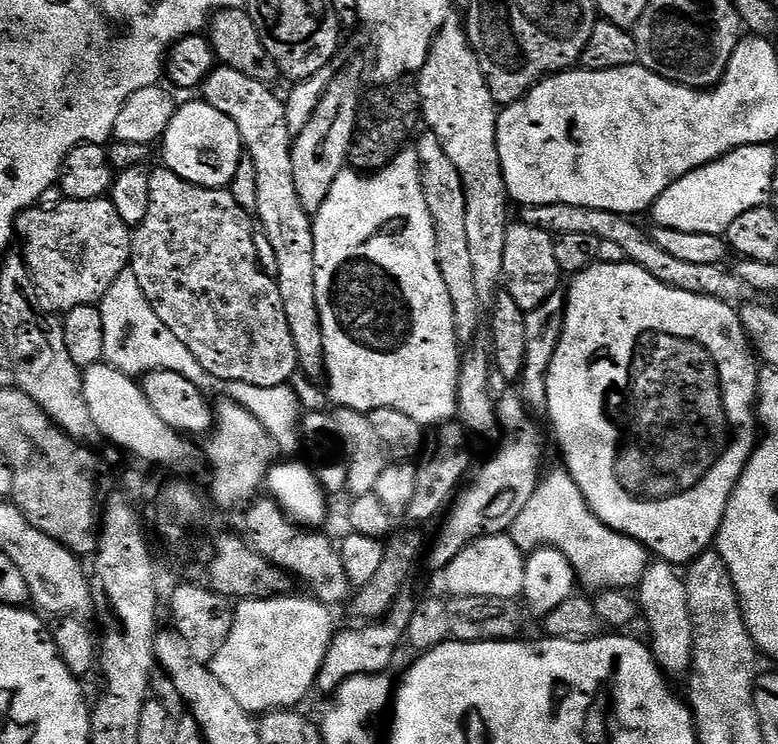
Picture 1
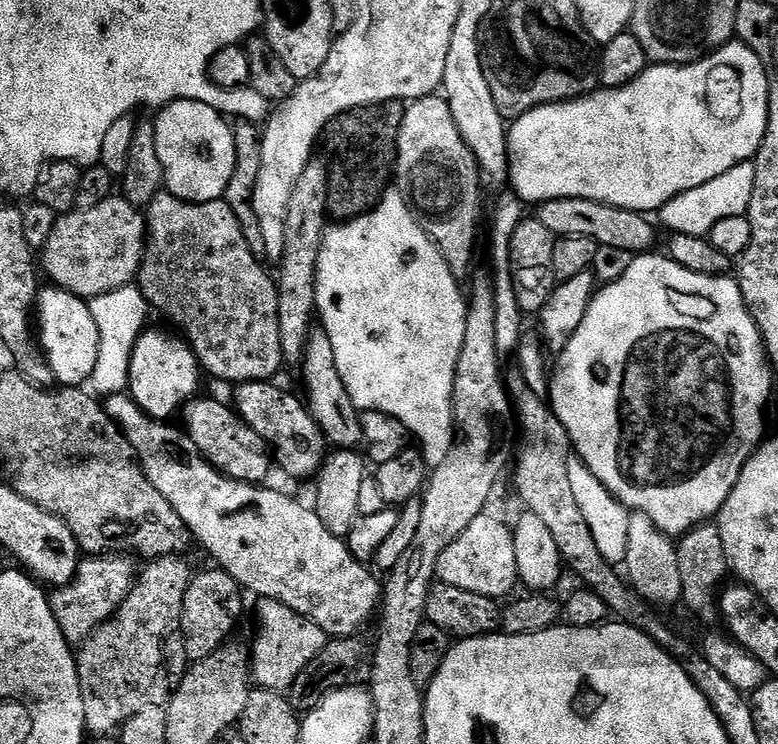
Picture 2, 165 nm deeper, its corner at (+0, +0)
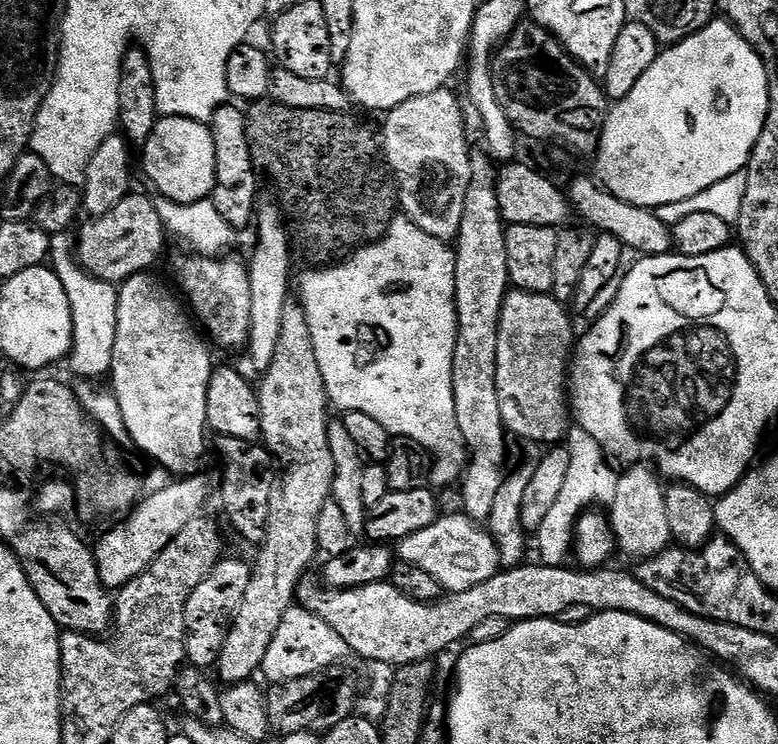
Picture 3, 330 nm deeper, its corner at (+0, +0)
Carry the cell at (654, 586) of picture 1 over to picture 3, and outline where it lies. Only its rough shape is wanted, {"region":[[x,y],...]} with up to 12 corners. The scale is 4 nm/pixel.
{"region":[[647,465],[618,478],[608,512],[633,560],[672,542],[665,487]]}

